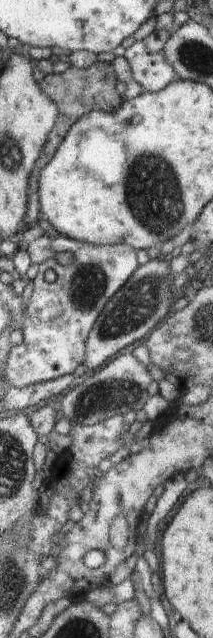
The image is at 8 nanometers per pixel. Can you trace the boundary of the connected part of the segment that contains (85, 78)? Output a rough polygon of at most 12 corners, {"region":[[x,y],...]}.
{"region":[[109,62],[70,65],[39,85],[58,107],[33,166],[24,228],[42,217],[40,171],[67,130],[91,110],[115,111],[123,97]]}

